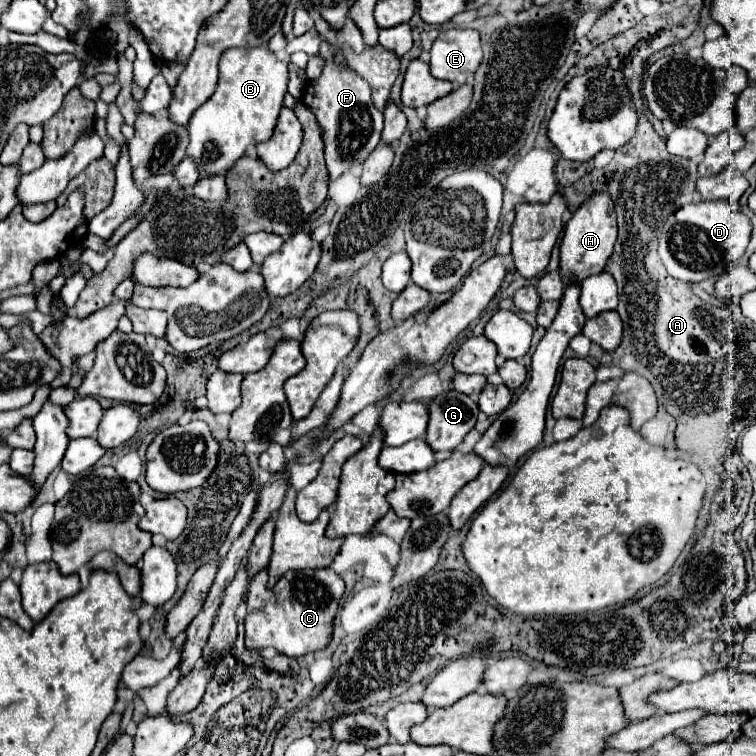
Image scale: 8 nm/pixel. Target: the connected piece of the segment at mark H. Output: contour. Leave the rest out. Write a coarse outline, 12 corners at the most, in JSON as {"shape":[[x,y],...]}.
{"shape":[[594,194],[566,222],[564,286],[600,274],[616,242],[614,204]]}

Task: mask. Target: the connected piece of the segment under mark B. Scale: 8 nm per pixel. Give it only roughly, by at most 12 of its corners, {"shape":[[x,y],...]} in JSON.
{"shape":[[230,48],[188,122],[200,178],[272,138],[288,64]]}

